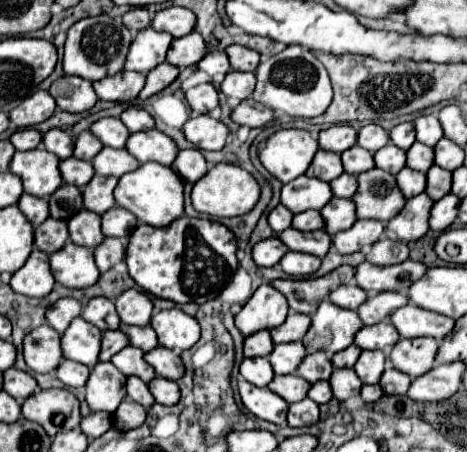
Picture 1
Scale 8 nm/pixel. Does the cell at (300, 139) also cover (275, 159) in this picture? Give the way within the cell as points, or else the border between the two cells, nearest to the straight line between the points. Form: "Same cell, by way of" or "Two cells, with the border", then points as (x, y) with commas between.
Same cell, by way of (290, 152)

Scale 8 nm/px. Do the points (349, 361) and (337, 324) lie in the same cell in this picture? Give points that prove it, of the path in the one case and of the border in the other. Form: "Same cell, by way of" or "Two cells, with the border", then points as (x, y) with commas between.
Two cells, with the border (330, 356), (336, 354), (337, 352), (340, 352), (341, 350), (345, 350), (345, 348), (348, 348), (349, 346), (351, 346), (351, 344), (354, 343)

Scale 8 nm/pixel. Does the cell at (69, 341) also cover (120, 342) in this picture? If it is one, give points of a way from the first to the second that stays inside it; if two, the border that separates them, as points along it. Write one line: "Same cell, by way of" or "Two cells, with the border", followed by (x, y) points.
Two cells, with the border (98, 362), (98, 355), (100, 354), (101, 338), (103, 332)

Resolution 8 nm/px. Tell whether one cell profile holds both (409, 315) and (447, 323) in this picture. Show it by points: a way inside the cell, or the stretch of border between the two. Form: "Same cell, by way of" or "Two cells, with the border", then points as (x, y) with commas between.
Same cell, by way of (428, 315)

